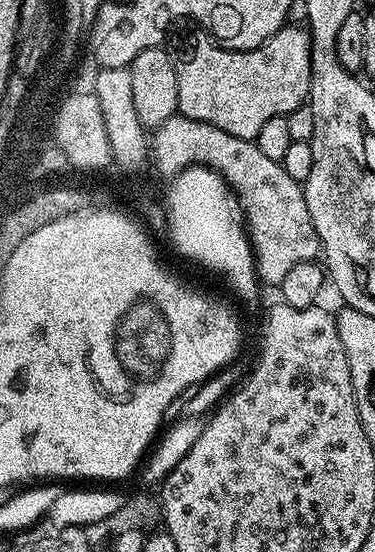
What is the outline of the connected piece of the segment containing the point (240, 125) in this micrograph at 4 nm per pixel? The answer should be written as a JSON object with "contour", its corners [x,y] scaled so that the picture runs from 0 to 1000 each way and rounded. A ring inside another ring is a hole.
{"contour":[[[765,45],[733,60],[712,78],[696,78],[683,89],[669,92],[616,92],[600,82],[584,82],[547,54],[517,53],[528,56],[485,56],[464,71],[464,80],[451,80],[448,91],[464,123],[469,125],[469,168],[475,170],[475,207],[501,212],[512,219],[533,219],[555,226],[576,226],[576,234],[597,234],[597,241],[619,241],[619,248],[651,248],[653,252],[685,254],[693,234],[704,234],[704,226],[715,219],[725,219],[725,212],[768,210],[781,205],[797,192],[819,185],[827,168],[827,127],[832,125],[832,111],[827,109],[827,58],[795,45]]]}

